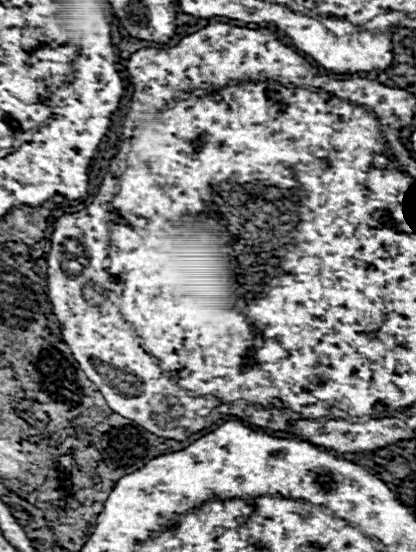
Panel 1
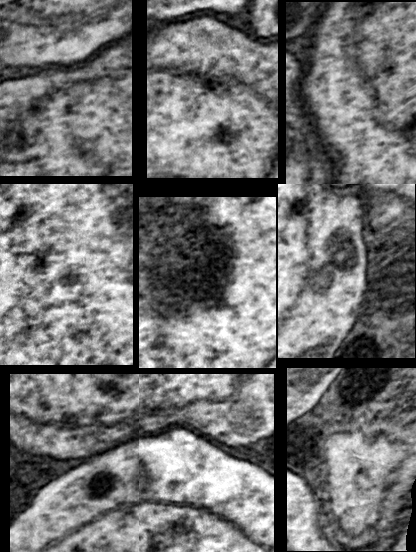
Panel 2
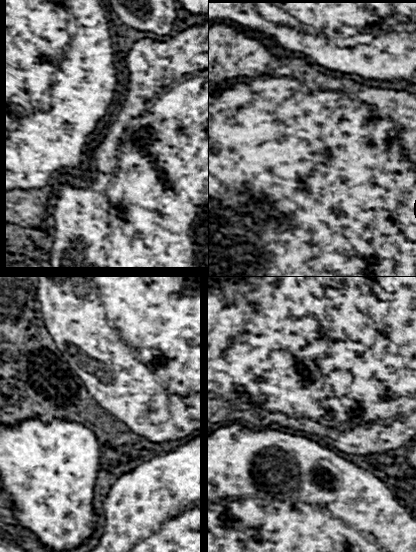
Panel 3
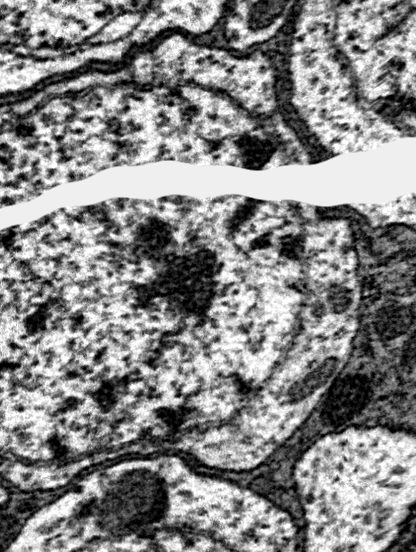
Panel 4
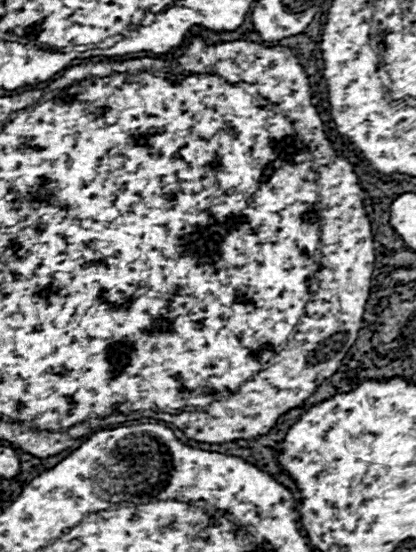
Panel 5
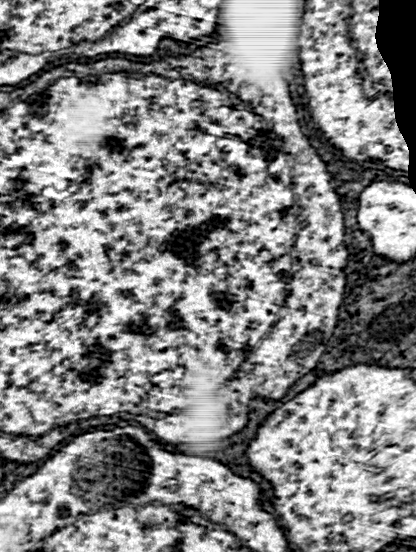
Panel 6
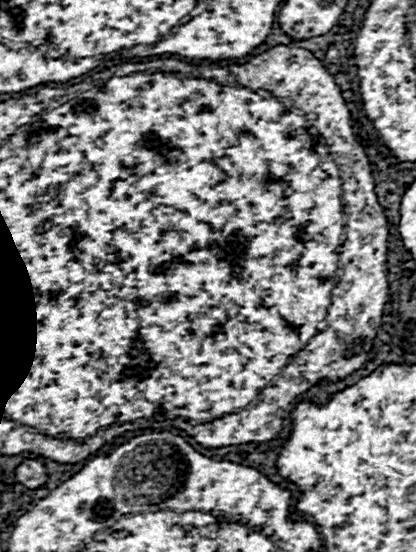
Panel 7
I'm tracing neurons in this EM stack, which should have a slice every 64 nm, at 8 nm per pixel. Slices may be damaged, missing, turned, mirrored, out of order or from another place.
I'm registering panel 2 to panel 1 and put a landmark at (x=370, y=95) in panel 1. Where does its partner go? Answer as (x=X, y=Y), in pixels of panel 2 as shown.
(x=38, y=87)

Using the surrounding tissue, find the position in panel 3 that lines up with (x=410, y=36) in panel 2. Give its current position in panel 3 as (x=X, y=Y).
(x=18, y=26)

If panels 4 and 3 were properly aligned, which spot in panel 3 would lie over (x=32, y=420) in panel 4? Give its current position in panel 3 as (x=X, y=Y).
(x=375, y=383)

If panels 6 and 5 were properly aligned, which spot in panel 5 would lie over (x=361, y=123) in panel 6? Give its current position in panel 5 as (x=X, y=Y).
(x=389, y=126)

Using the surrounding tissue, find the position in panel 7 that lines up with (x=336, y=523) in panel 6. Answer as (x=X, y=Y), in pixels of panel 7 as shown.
(x=374, y=531)

